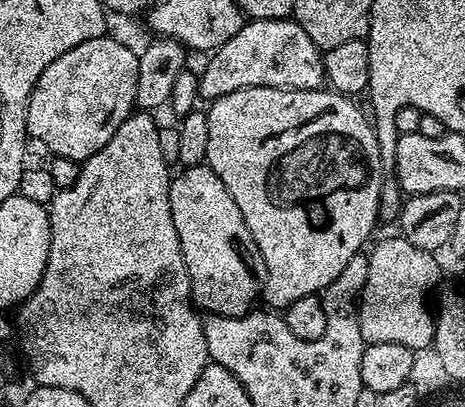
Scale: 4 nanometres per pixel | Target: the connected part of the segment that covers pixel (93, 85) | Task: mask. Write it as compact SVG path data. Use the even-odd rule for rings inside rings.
M107 34L98 36L90 41L82 41L82 45L74 45L70 53L62 53L58 61L46 65L46 73L38 77L34 89L28 98L26 112L26 131L32 135L57 159L89 159L102 145L118 133L118 125L133 114L136 107L136 90L138 89L139 54L131 51L124 43L116 39L108 39Z

